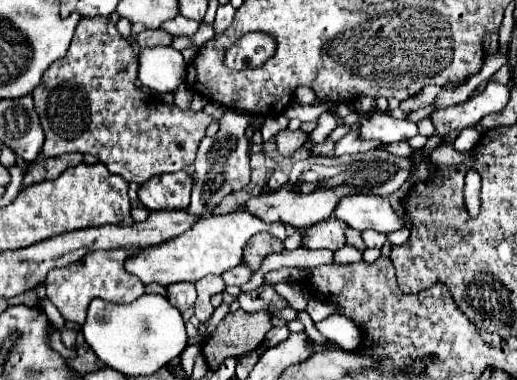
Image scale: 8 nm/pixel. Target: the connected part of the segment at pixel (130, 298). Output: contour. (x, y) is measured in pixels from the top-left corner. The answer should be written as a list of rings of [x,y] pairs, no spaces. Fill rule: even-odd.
[[[127,249],[87,253],[81,261],[77,261],[77,265],[69,265],[65,269],[53,269],[53,273],[49,273],[49,277],[45,279],[49,301],[59,309],[63,319],[75,321],[79,325],[85,323],[87,307],[91,299],[95,297],[111,301],[111,303],[133,303],[137,297],[145,293],[145,285],[123,269],[123,261],[131,253],[133,251],[127,251]]]

